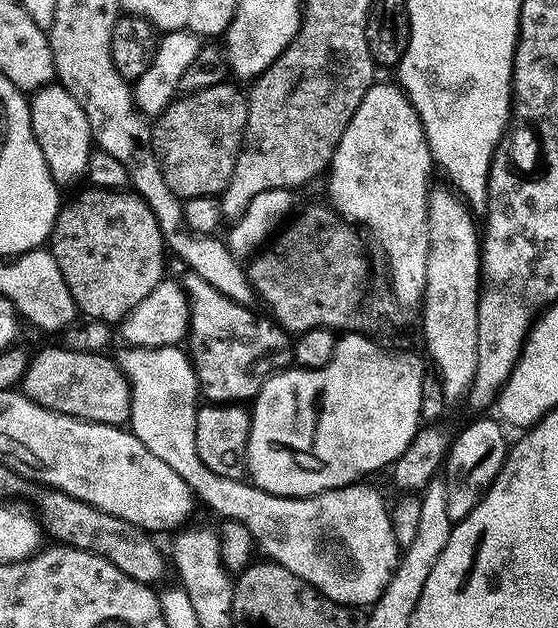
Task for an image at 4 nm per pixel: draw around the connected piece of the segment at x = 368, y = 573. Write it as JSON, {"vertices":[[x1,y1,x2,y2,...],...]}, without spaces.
{"vertices":[[127,346,122,350,124,352,117,356,117,363,119,369,127,375,127,380,131,384,130,431,134,432,137,438,141,438,141,442,145,442,145,446,149,446,149,450,153,450,153,454,157,454,157,458,161,458,161,462,165,462,172,470,177,470,177,474,181,474,181,478,191,487,192,493,197,497,198,503,200,505,208,504,223,520,245,522,245,526,249,526,249,532,253,534,256,545,261,549,262,555,263,552,267,555,264,557,270,558,274,563,285,566,285,570,293,570,293,574,297,574,297,578,312,584,322,596,327,596,338,604,348,606,360,606,359,604,370,606,374,604,377,597,385,590,385,586,389,586,389,578,393,578,395,567,398,566,401,555,399,543,393,534,389,504,383,501,382,494,377,489,370,488,367,482,356,482,347,484,344,488,331,488,328,492,319,492,315,496,275,496,272,492,267,492,264,488,257,488,250,482,225,478,221,474,213,474,213,470,209,470,209,466,205,466,205,462,201,462,201,454,197,454,197,414,201,407,201,389,199,379,195,377,195,367,191,365,190,355,179,346,174,348,132,348]]}

